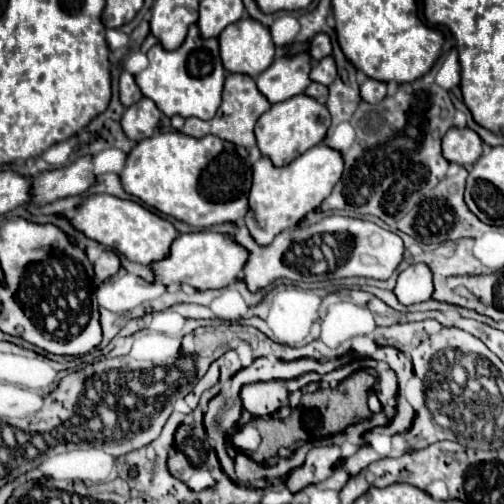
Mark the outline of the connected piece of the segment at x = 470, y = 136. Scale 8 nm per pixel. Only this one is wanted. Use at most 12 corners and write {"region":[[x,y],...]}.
{"region":[[451,128],[443,156],[469,166],[483,150],[471,128]]}

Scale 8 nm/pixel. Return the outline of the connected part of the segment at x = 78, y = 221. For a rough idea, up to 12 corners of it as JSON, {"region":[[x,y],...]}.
{"region":[[89,196],[71,224],[131,262],[167,258],[179,236],[135,200]]}

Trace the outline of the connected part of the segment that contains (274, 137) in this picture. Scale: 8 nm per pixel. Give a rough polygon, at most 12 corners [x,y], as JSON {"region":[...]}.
{"region":[[297,94],[257,122],[263,156],[287,166],[331,124],[319,100]]}

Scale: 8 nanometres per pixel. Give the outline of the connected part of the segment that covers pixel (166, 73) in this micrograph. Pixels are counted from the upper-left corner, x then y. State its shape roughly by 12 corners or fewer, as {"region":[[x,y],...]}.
{"region":[[197,24],[135,76],[167,116],[211,120],[227,70]]}

